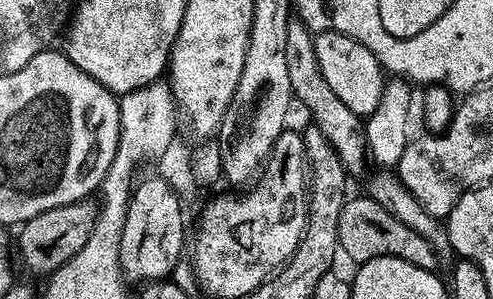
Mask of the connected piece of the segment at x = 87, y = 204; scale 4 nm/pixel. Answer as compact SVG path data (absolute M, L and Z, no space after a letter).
M89 198L81 199L68 205L60 205L56 209L48 209L36 217L21 224L22 231L16 235L16 255L22 258L22 263L34 275L49 277L60 265L64 265L80 249L84 249L84 241L92 233L98 216L98 203Z

